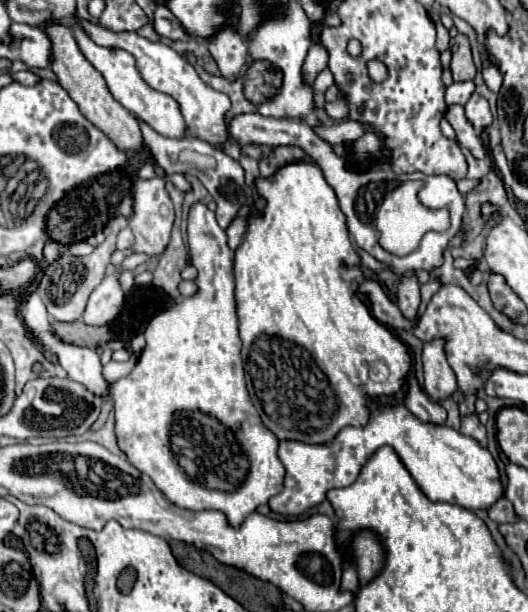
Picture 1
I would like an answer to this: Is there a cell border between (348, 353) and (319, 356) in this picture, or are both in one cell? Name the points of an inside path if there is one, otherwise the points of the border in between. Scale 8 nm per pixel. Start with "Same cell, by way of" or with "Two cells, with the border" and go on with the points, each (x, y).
Same cell, by way of (347, 352)

